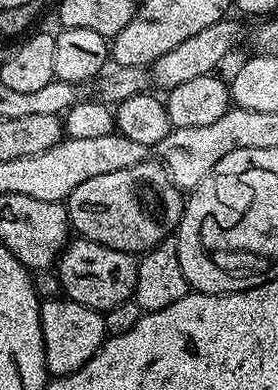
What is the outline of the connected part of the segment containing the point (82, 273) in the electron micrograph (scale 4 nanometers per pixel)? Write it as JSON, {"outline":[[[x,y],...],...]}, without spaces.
{"outline":[[[77,237],[69,241],[58,259],[60,289],[78,304],[103,312],[135,295],[136,264],[137,259],[127,252],[118,252],[88,238]]]}

